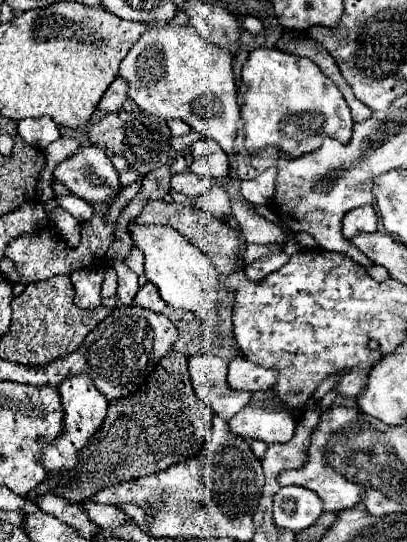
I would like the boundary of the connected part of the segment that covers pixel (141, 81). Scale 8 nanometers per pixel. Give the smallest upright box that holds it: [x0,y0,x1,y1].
[120,24,238,162]

